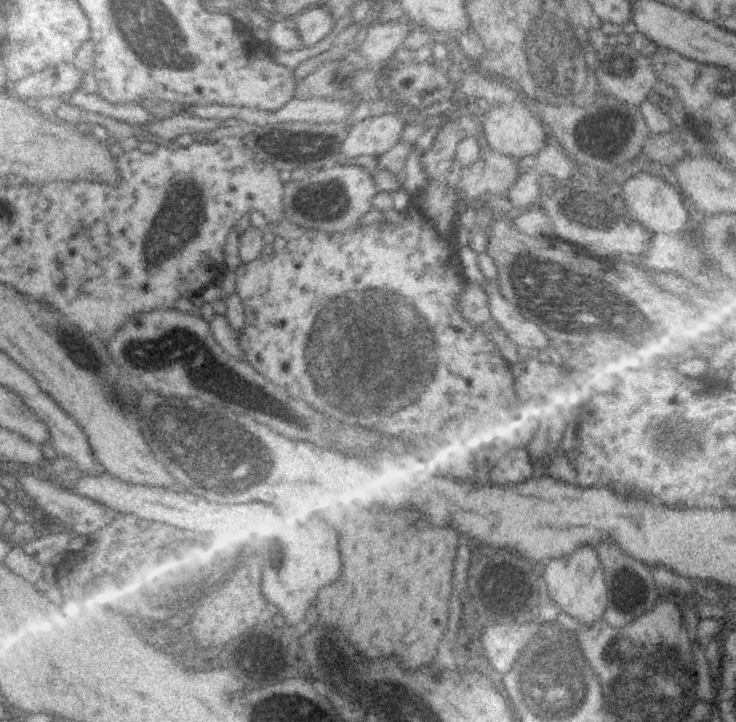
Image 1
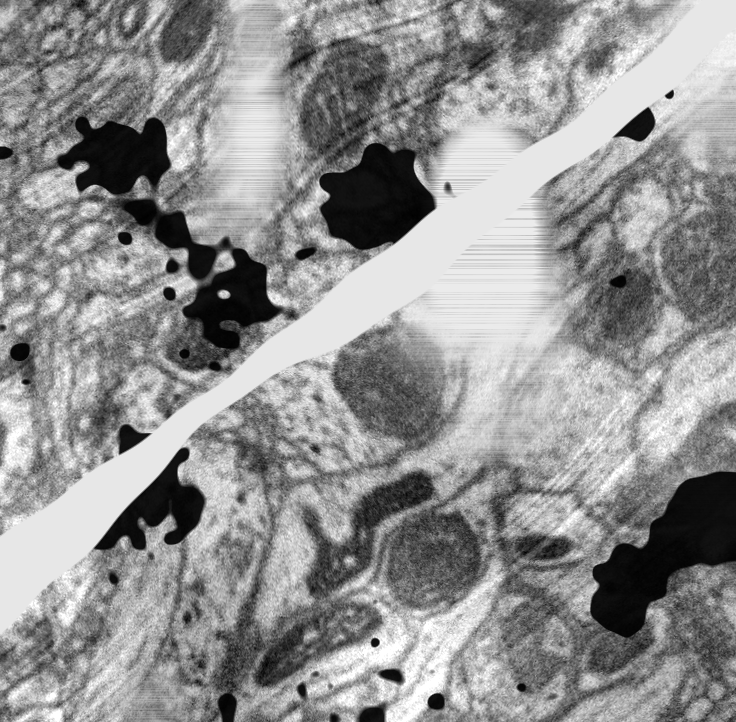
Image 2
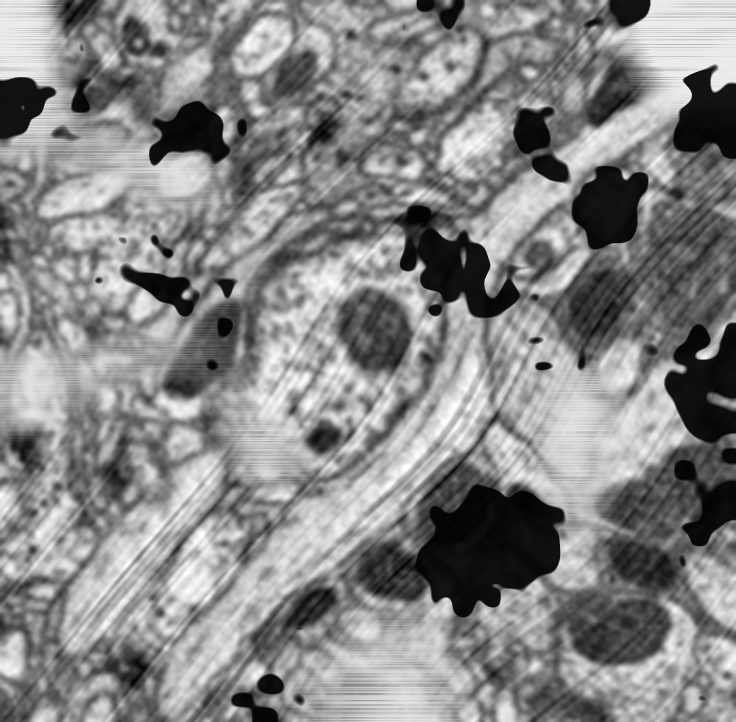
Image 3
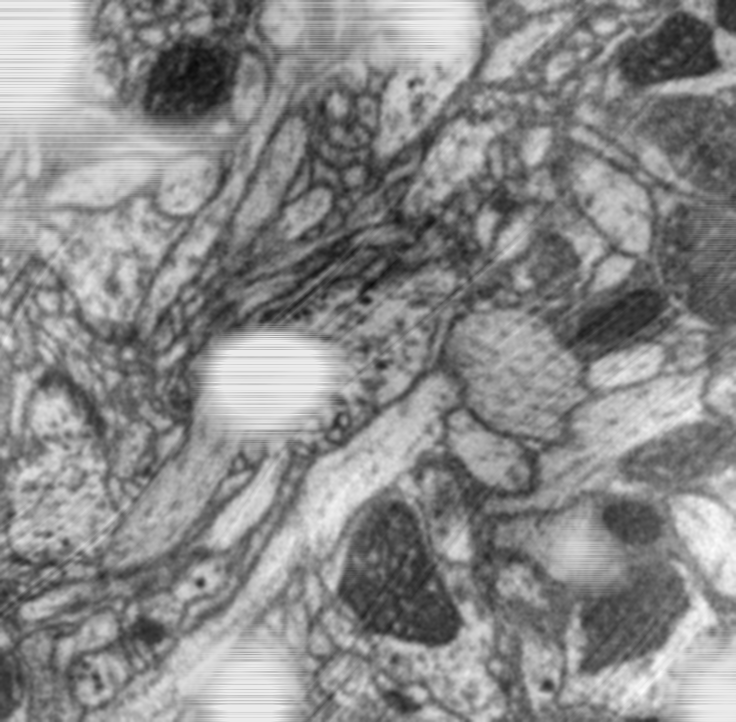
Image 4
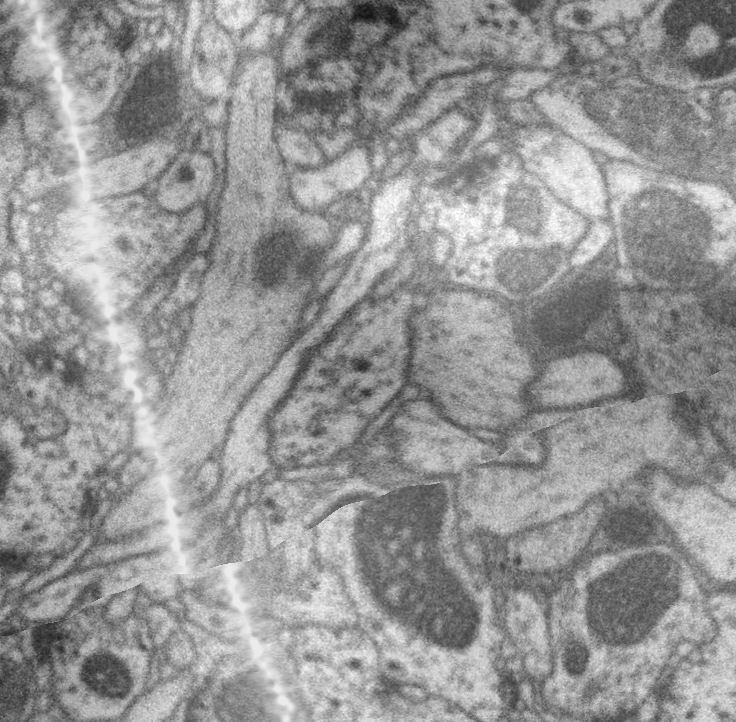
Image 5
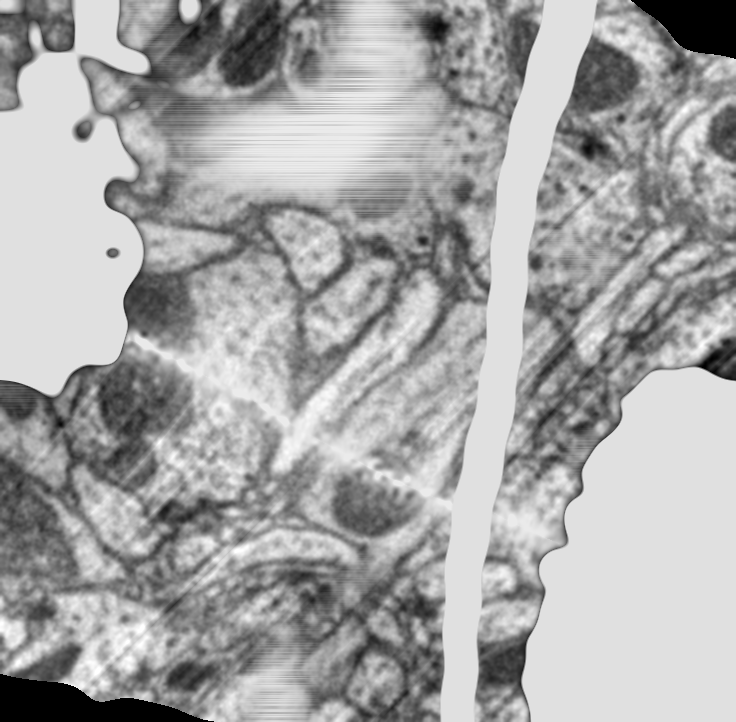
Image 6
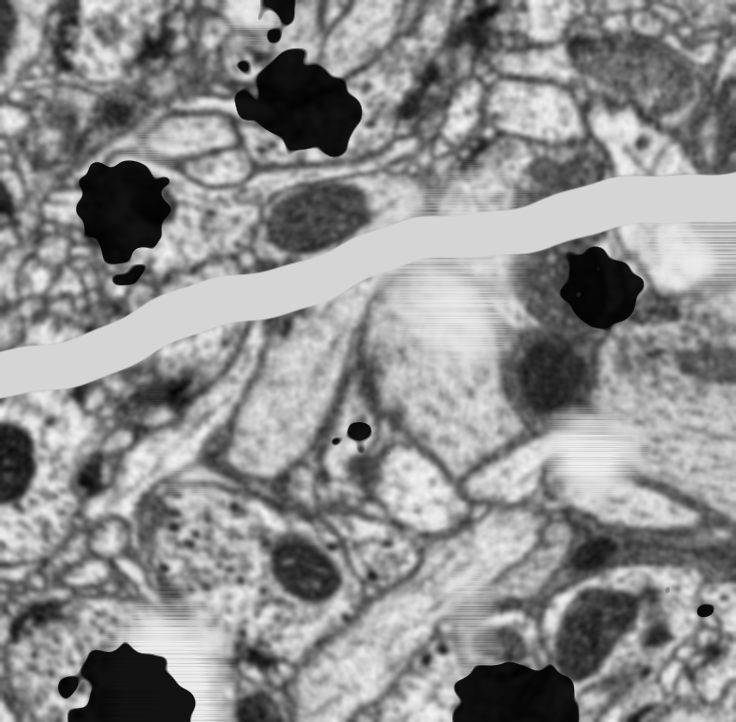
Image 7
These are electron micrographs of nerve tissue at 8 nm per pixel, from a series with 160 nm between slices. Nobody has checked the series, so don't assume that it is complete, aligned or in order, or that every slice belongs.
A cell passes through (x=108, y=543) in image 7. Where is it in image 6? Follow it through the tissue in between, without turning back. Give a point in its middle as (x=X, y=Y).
(x=631, y=314)

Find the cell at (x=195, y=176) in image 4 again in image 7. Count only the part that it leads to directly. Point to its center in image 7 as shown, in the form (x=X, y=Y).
(x=225, y=169)

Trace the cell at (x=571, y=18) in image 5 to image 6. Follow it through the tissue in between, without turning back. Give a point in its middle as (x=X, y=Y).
(x=6, y=631)

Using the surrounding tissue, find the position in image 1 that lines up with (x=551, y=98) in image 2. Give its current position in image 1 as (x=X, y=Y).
(x=664, y=465)

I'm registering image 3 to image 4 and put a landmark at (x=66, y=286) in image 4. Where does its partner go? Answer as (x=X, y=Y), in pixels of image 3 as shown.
(x=81, y=265)

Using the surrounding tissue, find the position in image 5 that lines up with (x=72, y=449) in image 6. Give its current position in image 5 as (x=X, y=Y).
(x=596, y=189)

